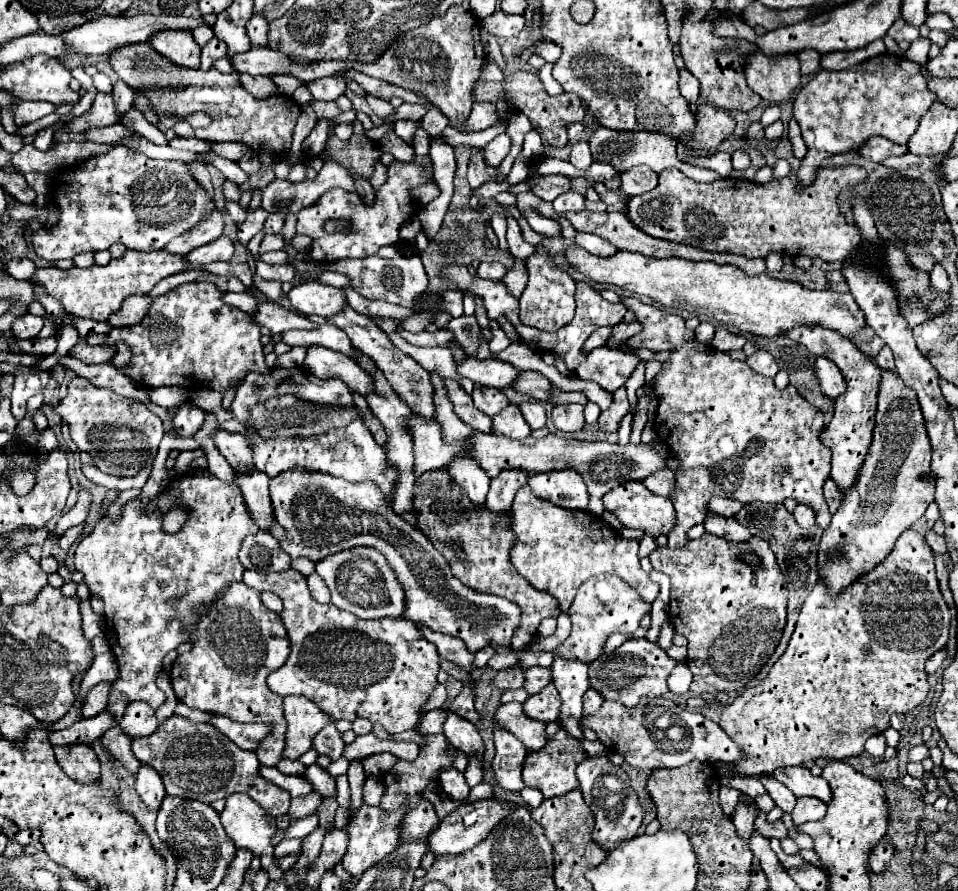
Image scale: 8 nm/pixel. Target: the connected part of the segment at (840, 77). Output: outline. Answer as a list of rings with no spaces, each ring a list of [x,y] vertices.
[[[878,55],[844,71],[822,69],[808,85],[802,87],[794,101],[794,119],[802,129],[808,153],[796,171],[796,191],[804,191],[822,159],[858,151],[870,137],[882,135],[898,145],[906,145],[916,131],[920,117],[936,101],[936,95],[926,87],[922,67],[900,55]]]

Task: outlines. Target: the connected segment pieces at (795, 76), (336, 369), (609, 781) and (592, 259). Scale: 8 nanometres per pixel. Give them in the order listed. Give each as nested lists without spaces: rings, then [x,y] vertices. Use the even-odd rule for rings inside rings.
[[[760,49],[748,57],[744,65],[748,87],[764,101],[780,103],[790,99],[800,83],[800,63],[796,55],[768,57]]]
[[[312,345],[308,349],[306,359],[304,359],[304,367],[308,371],[312,371],[312,375],[316,375],[320,379],[336,377],[336,379],[344,381],[352,391],[356,391],[356,393],[360,393],[364,397],[374,389],[374,377],[370,373],[366,373],[350,357],[346,357],[346,355],[338,353],[338,351],[332,351],[328,347]]]
[[[608,755],[586,757],[580,763],[580,767],[576,767],[576,777],[580,781],[580,789],[584,793],[584,799],[586,799],[588,807],[592,809],[592,813],[596,817],[592,839],[600,847],[612,851],[612,847],[616,847],[616,843],[622,843],[624,839],[636,837],[638,827],[642,825],[644,811],[642,811],[642,807],[638,803],[638,797],[634,793],[634,789],[630,787],[630,779],[622,771],[622,767],[614,765],[608,759]]]
[[[570,245],[564,251],[564,257],[594,283],[628,289],[636,295],[650,297],[664,307],[684,309],[702,319],[734,325],[752,335],[774,337],[794,325],[822,325],[852,339],[866,325],[864,313],[850,293],[810,291],[800,283],[780,281],[766,273],[750,277],[732,265],[716,265],[712,261],[696,263],[680,257],[654,259],[630,251],[618,251],[612,257],[596,257],[578,245]]]

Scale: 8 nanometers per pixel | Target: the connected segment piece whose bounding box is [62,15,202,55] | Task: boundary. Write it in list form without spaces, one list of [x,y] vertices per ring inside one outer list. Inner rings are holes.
[[[134,15],[134,17],[100,17],[94,21],[88,21],[80,27],[74,27],[72,31],[64,31],[64,43],[70,51],[80,53],[80,55],[102,55],[110,53],[116,47],[130,45],[130,43],[146,43],[150,37],[158,31],[164,29],[182,29],[182,31],[192,31],[198,27],[202,19],[192,19],[192,17],[180,17],[180,15]]]

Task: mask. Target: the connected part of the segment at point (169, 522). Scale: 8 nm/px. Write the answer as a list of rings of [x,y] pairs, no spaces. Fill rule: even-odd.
[[[174,505],[162,519],[162,531],[176,533],[180,529],[180,525],[186,523],[186,513],[188,513],[188,509],[184,505]]]

